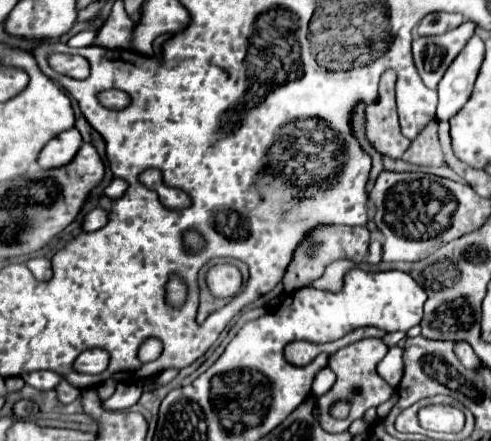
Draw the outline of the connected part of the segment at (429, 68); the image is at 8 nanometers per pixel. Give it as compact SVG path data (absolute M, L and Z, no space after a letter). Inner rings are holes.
M465 21L457 29L447 31L443 35L417 37L413 41L413 59L423 83L429 89L437 87L447 67L473 37L473 31L475 31L475 23Z

